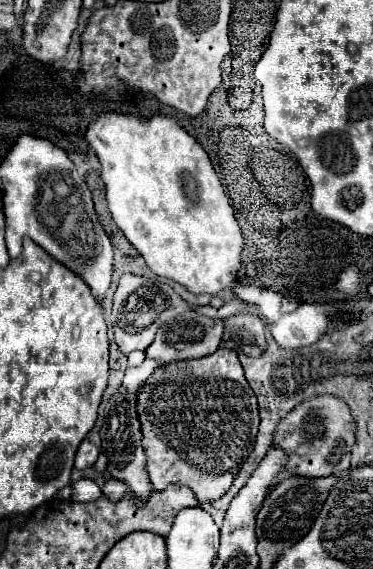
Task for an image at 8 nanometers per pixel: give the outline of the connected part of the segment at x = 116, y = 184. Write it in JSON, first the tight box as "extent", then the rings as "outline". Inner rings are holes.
{"extent":[86,112,242,294],"outline":[[[102,112],[86,130],[86,142],[100,160],[100,176],[106,186],[106,200],[116,226],[124,232],[128,242],[144,256],[148,268],[156,276],[172,278],[194,294],[218,294],[230,288],[240,268],[242,230],[234,218],[234,210],[222,188],[218,174],[194,136],[190,136],[176,118],[154,114],[152,118],[138,118],[132,114]],[[170,264],[174,270],[164,270]]]}

